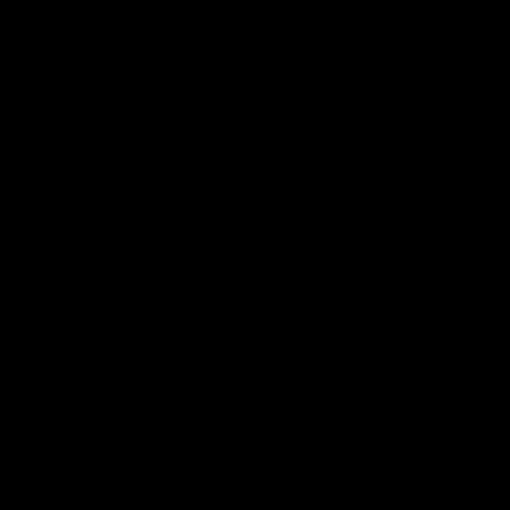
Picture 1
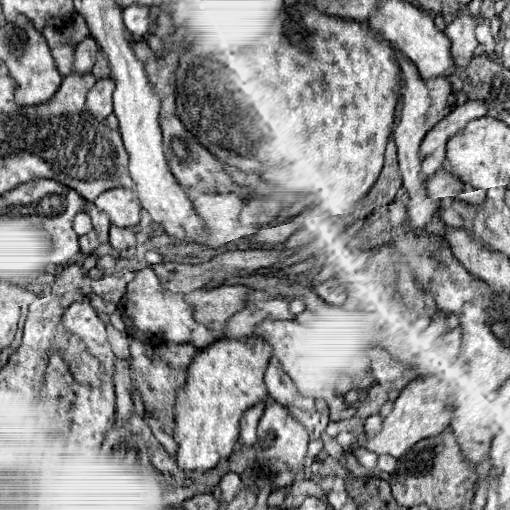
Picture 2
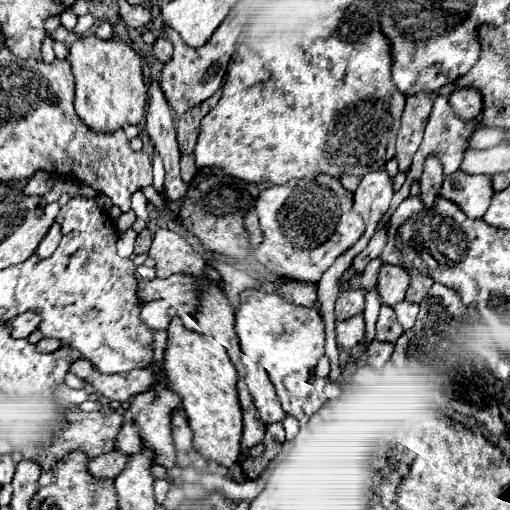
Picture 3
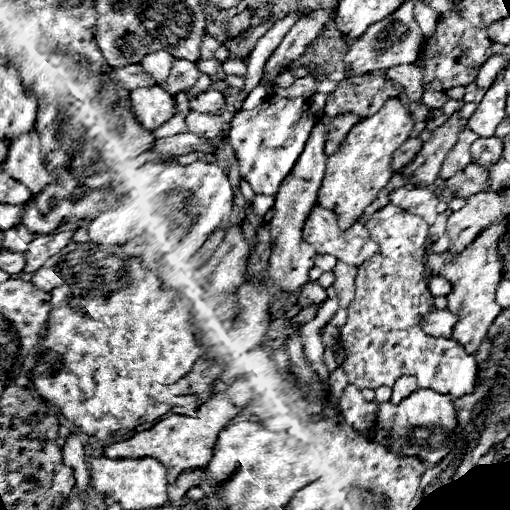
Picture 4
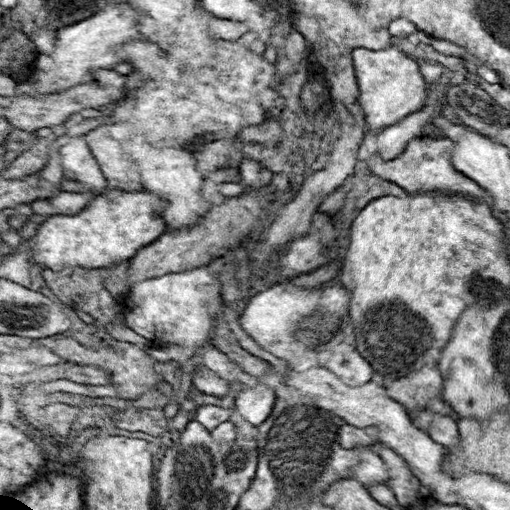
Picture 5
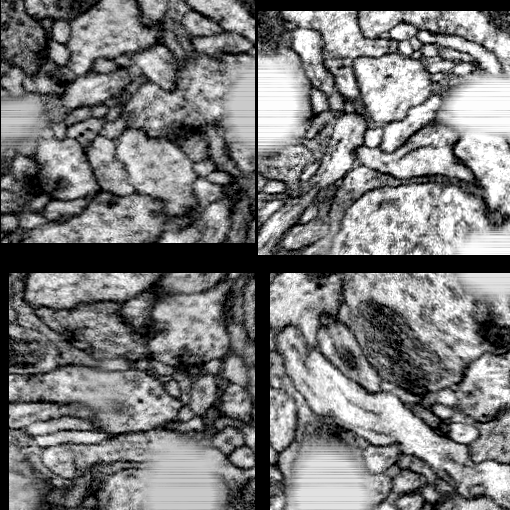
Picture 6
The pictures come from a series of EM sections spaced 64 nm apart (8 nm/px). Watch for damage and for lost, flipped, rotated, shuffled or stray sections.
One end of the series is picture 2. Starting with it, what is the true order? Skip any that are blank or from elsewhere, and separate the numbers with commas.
2, 6, 5, 4, 3

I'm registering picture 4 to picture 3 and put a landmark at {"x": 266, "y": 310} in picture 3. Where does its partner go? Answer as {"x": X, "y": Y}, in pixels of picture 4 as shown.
{"x": 259, "y": 168}

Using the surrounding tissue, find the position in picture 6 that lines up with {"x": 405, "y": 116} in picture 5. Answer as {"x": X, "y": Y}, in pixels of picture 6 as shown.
{"x": 406, "y": 111}

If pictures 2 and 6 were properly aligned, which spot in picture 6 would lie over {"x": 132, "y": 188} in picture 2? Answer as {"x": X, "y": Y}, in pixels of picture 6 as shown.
{"x": 300, "y": 403}

